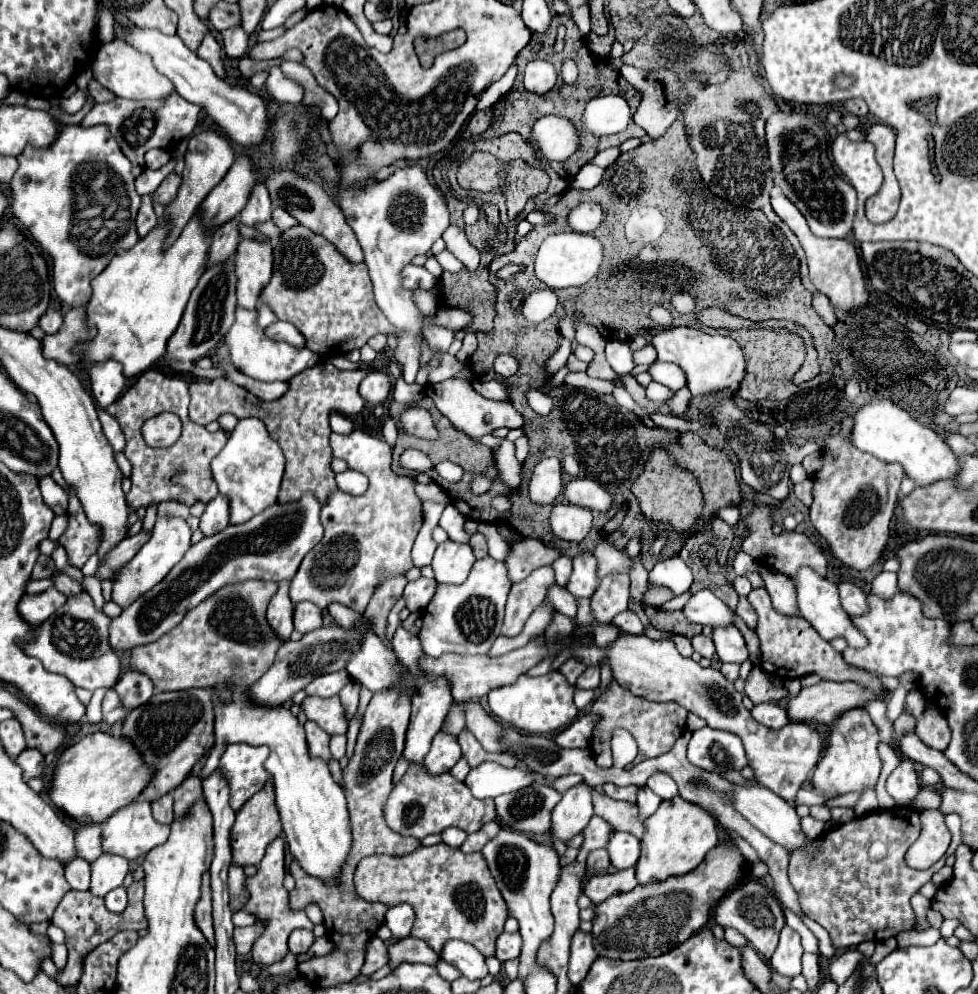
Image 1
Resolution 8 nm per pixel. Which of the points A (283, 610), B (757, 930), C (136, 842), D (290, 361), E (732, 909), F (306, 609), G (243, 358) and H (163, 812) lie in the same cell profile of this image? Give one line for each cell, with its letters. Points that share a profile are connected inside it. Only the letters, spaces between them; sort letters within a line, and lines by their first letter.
A
B E
C
D G
F
H

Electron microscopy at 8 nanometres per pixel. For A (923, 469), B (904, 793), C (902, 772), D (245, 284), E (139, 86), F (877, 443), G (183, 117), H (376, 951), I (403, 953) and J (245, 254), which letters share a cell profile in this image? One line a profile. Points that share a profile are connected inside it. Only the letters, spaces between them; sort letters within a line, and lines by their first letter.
A F
B C
D J
E
G
H
I

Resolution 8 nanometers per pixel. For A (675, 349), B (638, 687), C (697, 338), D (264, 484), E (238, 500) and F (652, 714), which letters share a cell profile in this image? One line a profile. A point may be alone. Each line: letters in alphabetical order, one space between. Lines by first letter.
A C
B
D E
F

